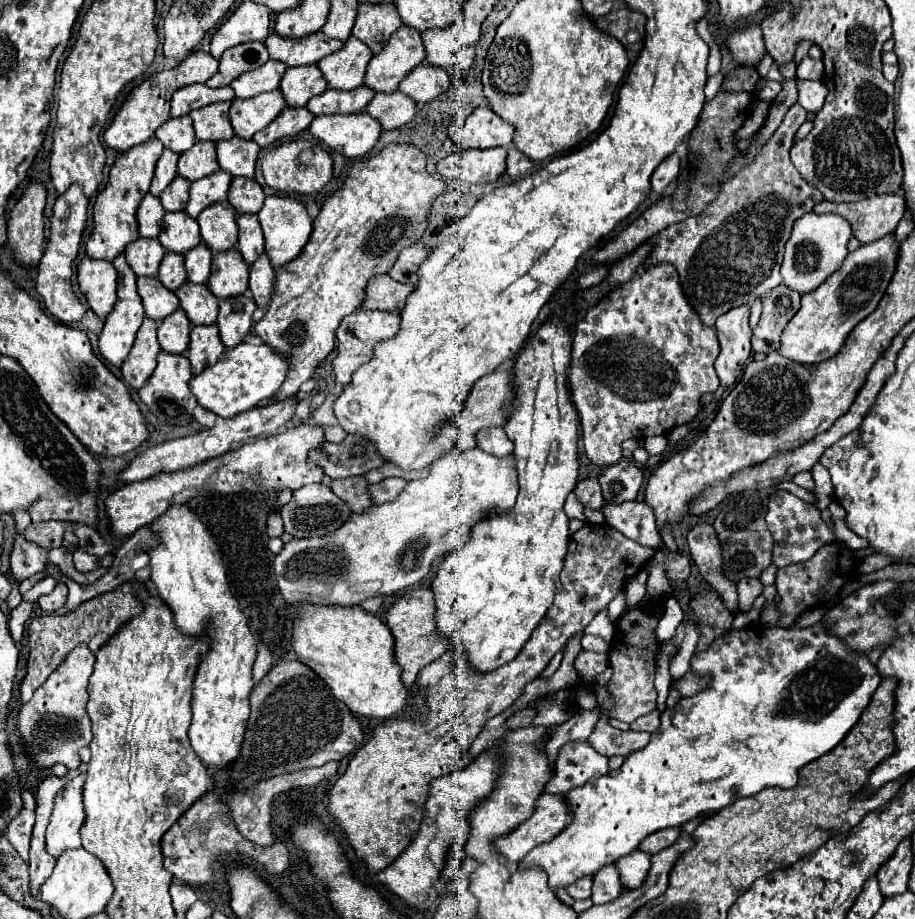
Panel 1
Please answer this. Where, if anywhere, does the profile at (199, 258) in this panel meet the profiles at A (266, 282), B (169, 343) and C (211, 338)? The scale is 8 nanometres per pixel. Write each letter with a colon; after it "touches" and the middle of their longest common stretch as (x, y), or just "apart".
A: apart
B: apart
C: apart

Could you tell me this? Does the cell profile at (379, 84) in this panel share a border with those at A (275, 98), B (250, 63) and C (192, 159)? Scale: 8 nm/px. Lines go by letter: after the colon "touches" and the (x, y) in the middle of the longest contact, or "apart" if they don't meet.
A: apart
B: apart
C: apart

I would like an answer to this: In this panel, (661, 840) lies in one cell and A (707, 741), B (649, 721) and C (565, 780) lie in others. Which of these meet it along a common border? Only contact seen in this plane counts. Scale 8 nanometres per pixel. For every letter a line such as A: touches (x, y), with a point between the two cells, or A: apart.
A: touches (655, 832)
B: apart
C: apart

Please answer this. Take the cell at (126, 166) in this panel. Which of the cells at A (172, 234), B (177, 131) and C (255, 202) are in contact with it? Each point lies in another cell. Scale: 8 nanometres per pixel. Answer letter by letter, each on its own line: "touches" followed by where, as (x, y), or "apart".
A: apart
B: touches (159, 140)
C: apart

